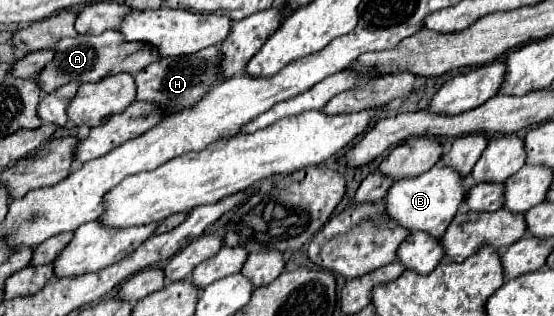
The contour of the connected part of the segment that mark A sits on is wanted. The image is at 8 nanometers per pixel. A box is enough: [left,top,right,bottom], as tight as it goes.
[36,31,158,95]

